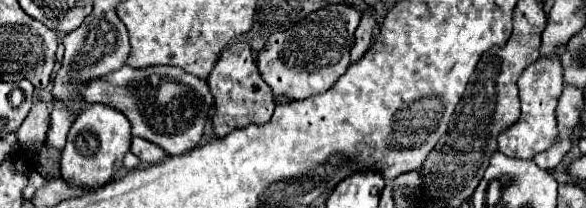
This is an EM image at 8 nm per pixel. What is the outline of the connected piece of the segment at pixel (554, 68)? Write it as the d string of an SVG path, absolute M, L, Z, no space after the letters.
M540 58L524 70L524 74L518 78L522 116L512 128L508 128L498 136L498 146L502 154L516 156L516 158L534 158L538 152L544 152L552 144L556 144L558 132L556 132L554 108L562 92L562 84L564 84L564 76L562 76L560 58Z

